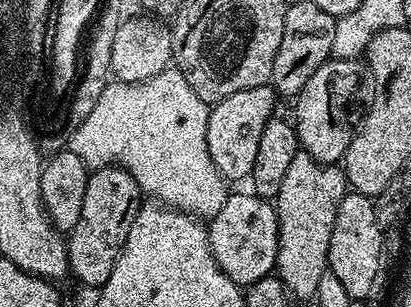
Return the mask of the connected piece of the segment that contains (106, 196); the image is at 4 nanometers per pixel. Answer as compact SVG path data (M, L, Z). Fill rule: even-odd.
M109 166L95 169L86 182L86 199L82 202L78 226L74 226L66 236L71 275L89 284L92 290L99 289L106 278L110 278L110 270L114 270L114 262L118 262L126 234L130 234L130 226L141 207L142 193L138 182L125 168Z

